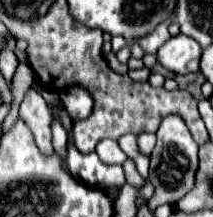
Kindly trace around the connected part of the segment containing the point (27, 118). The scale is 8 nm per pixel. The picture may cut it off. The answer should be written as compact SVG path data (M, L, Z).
M29 89L21 107L19 107L19 117L25 121L25 125L31 129L35 143L41 151L41 155L49 157L53 153L51 147L51 113L47 113L47 103L43 95L37 89Z

